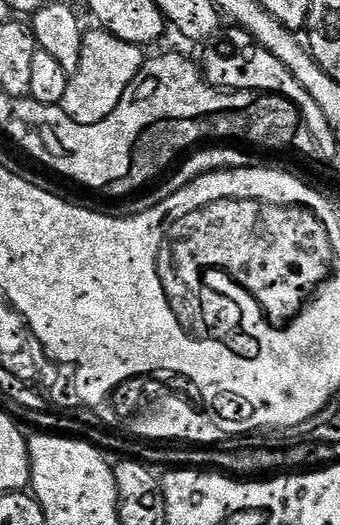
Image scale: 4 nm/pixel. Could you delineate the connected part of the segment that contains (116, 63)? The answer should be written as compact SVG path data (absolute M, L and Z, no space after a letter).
M105 30L87 31L82 38L80 66L67 79L60 107L81 124L95 124L105 118L124 98L144 63L143 49L137 44L118 40Z

